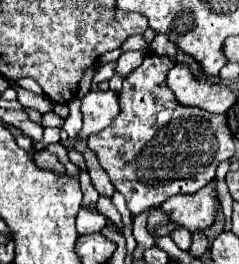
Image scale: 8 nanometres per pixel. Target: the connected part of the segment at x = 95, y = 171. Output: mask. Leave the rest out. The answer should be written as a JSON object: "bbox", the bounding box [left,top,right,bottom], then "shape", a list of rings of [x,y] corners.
{"bbox":[82,149,114,197],"shape":[[[86,149],[86,151],[82,153],[82,157],[84,157],[84,161],[86,161],[86,167],[88,167],[88,173],[90,173],[90,177],[92,177],[92,183],[94,183],[94,187],[96,187],[96,191],[98,191],[100,195],[112,197],[112,195],[114,195],[114,185],[110,183],[108,175],[102,171],[96,155],[94,155],[90,149]]]}

